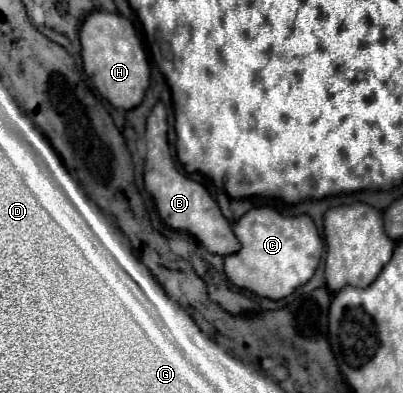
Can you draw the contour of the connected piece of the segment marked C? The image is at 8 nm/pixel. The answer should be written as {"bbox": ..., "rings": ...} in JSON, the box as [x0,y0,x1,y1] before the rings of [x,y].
{"bbox":[225,207,323,301],"rings":[[[257,207],[247,211],[233,229],[241,241],[241,251],[225,257],[225,273],[235,287],[279,301],[313,277],[323,253],[323,241],[309,215],[283,217],[271,207]]]}

